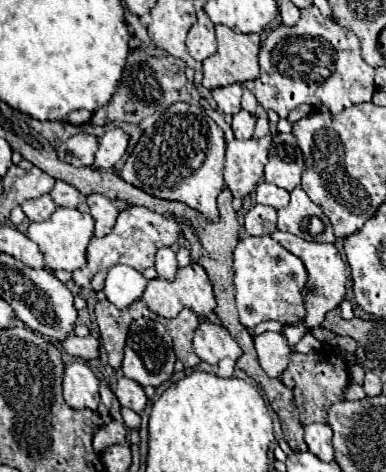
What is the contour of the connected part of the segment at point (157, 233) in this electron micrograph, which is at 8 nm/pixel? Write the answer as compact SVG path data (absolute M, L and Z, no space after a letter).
M127 207L119 213L119 219L113 227L113 231L101 239L91 239L89 247L87 247L87 267L79 269L73 273L73 281L83 289L91 289L91 281L93 277L105 267L105 263L109 263L107 255L113 253L113 247L115 247L115 265L117 263L125 263L129 267L135 267L137 271L145 271L149 267L153 267L155 263L155 253L157 249L161 247L173 247L179 243L179 239L183 237L183 231L181 231L181 223L177 223L175 219L169 219L169 217L163 217L159 213L153 213L145 207Z

